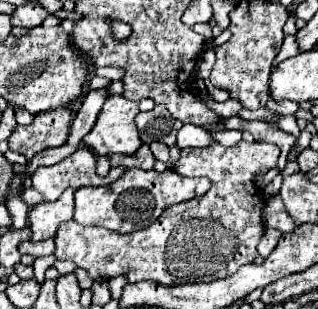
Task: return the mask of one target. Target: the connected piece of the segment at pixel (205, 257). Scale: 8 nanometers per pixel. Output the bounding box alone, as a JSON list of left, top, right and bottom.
[55,140,279,286]

